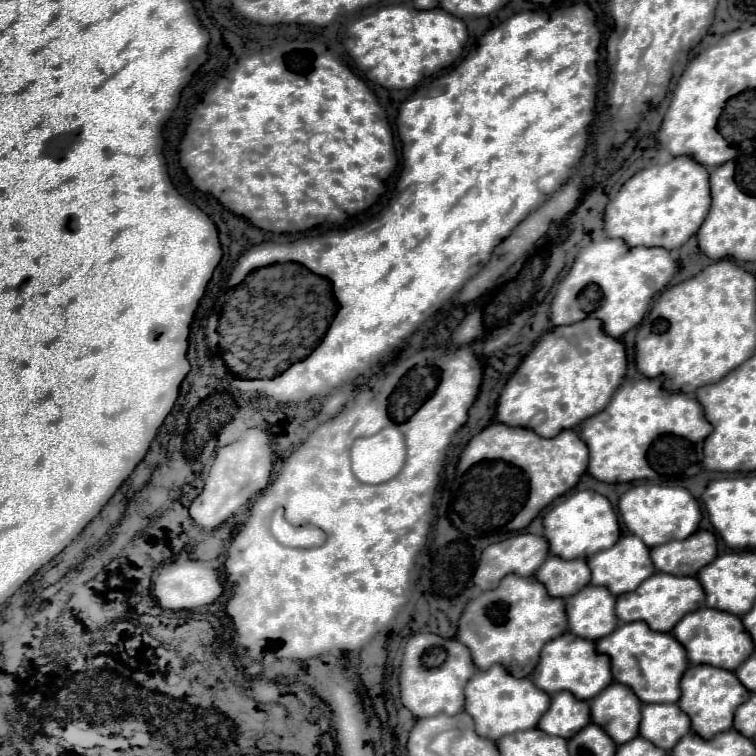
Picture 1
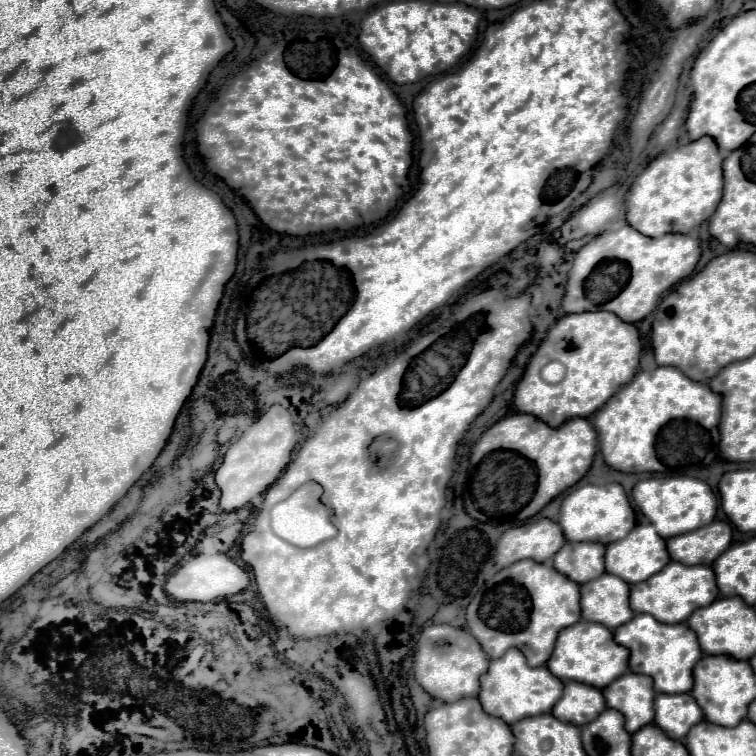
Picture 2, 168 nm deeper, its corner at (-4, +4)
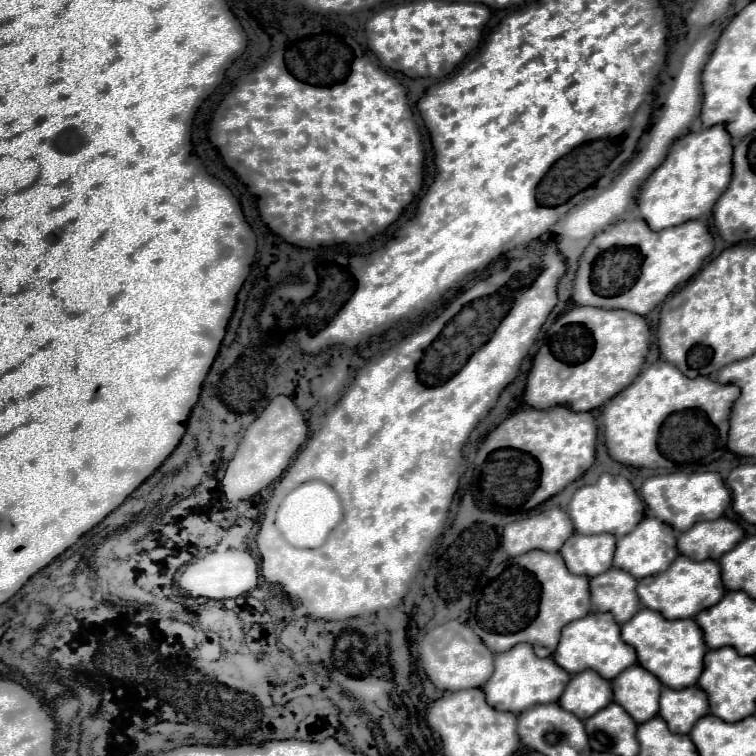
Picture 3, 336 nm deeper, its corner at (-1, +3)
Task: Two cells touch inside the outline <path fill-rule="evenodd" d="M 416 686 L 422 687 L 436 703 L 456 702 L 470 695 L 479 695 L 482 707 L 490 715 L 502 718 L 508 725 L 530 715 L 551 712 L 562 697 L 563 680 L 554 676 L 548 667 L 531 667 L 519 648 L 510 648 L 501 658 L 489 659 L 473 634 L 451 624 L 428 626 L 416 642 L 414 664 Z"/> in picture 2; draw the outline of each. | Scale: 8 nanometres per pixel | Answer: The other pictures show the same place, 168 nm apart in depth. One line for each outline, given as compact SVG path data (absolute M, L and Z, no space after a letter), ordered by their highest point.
M451 624L428 626L422 630L416 642L416 654L411 669L416 674L416 686L422 687L436 703L456 702L470 695L479 695L481 676L489 669L491 659L487 656L473 634Z
M512 647L501 658L491 659L488 672L481 676L479 699L485 712L512 725L530 715L551 712L562 697L564 685L564 681L554 676L546 665L529 666L526 655L519 648Z

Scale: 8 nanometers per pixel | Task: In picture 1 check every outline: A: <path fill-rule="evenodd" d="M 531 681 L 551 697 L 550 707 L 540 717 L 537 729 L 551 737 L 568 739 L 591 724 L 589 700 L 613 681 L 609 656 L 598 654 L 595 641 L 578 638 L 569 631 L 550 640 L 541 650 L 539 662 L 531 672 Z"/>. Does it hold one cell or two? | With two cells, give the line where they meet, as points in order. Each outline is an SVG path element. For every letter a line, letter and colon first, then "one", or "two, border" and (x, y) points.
A: two, border (550, 696), (553, 692), (567, 690), (578, 699), (588, 701)

